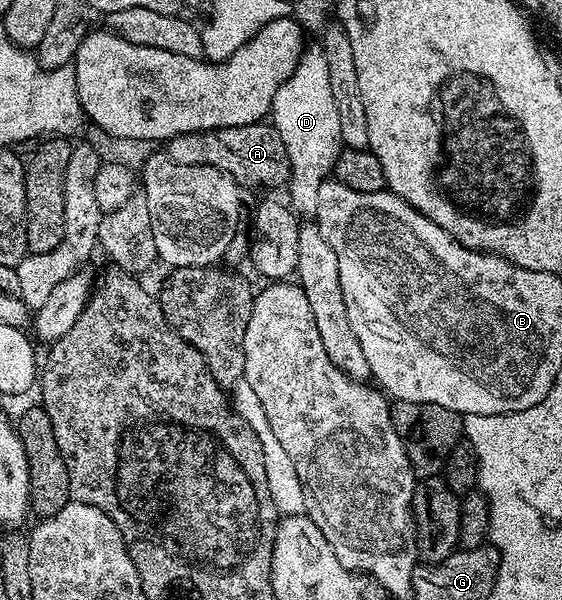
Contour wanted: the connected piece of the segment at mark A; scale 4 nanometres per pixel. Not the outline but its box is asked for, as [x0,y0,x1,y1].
[166,122,290,189]

